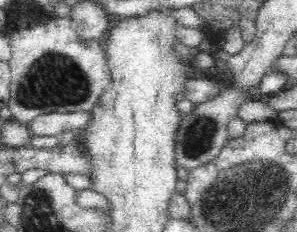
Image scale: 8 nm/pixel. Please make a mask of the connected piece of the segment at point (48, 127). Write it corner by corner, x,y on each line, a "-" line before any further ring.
89,111
43,113
29,121
27,129
31,137
37,135
55,135
60,137
64,131
84,127
90,121

